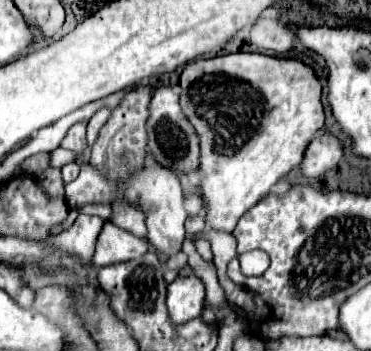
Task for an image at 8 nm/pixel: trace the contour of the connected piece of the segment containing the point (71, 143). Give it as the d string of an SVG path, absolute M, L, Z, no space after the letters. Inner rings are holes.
M79 122L79 124L75 124L69 132L67 132L67 136L63 138L63 142L61 142L61 148L65 148L65 150L71 150L71 152L75 152L77 154L77 158L75 158L75 164L87 164L87 138L85 138L85 126L87 126L87 122Z

